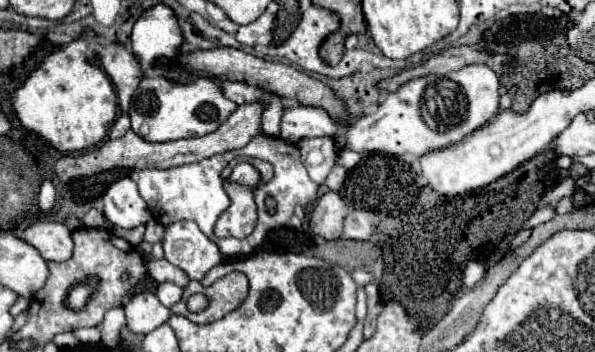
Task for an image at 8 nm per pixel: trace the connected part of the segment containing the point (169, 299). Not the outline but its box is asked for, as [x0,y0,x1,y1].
[156,283,182,307]

